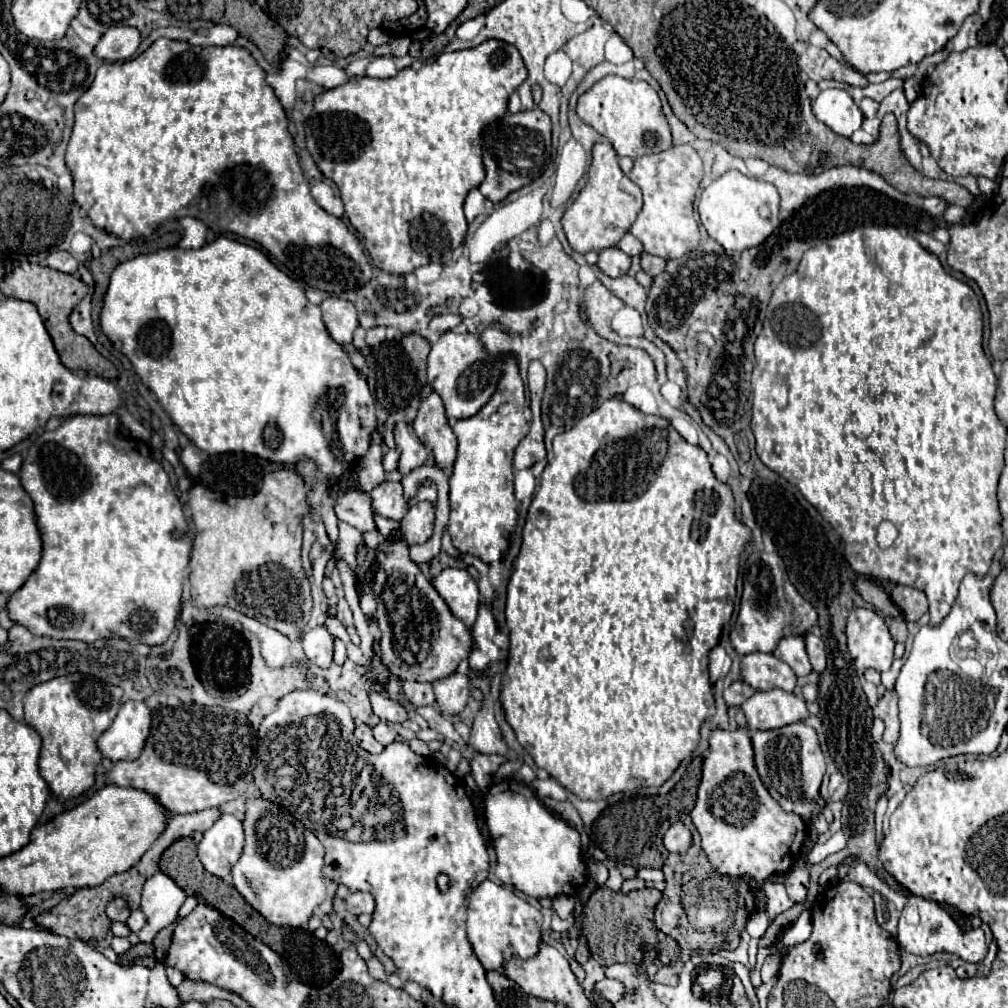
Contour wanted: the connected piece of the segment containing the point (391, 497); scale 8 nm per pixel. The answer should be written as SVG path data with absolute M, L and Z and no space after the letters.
M380 483L376 485L368 497L372 499L372 509L374 513L382 517L392 517L392 519L402 519L408 511L408 503L404 499L402 483Z

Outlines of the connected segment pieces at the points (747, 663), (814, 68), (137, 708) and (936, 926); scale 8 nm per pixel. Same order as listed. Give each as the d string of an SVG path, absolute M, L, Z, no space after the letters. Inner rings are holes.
M750 653L742 657L740 663L742 681L750 685L754 691L770 691L782 689L792 693L796 687L794 671L780 659L770 653Z
M796 41L792 49L798 55L798 67L814 81L836 79L836 81L858 85L858 87L864 87L864 83L868 83L860 73L840 65L826 49L820 49L802 41Z
M128 701L120 707L114 723L98 739L98 747L110 761L138 759L152 725L150 709L144 701Z
M912 894L908 896L908 902L901 912L896 941L904 951L922 957L937 952L949 952L968 963L980 963L988 953L988 943L984 939L982 929L962 931L939 903Z

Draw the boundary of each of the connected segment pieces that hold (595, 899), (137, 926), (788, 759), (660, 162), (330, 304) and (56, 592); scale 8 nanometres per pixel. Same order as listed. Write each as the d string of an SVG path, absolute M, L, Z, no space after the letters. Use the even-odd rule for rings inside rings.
M598 887L588 903L584 905L584 921L582 921L582 935L588 941L592 957L602 965L608 967L610 963L640 963L646 945L654 947L660 955L662 963L674 963L678 961L680 947L678 943L664 935L660 929L654 927L654 907L662 899L662 893L658 889L638 889L630 891L628 895L610 891L608 887Z
M140 909L132 911L132 915L130 915L130 919L128 919L128 927L130 927L134 933L138 933L144 925L146 925L146 915L144 915Z
M792 723L780 729L752 731L750 741L754 747L756 771L772 799L778 801L784 811L800 815L810 825L812 819L820 813L820 783L826 773L826 763L816 731L806 723Z
M690 145L672 147L656 155L644 155L634 161L630 179L642 189L644 207L632 225L630 233L636 235L644 251L664 259L680 259L700 243L698 223L694 219L694 197L702 179L702 161Z
M328 297L322 301L320 307L330 337L340 345L352 343L352 333L358 327L356 307L350 301L344 301L340 297Z
M74 415L68 421L64 421L58 429L42 433L34 445L30 447L22 469L20 469L20 481L26 493L34 501L36 509L36 521L42 533L42 543L44 543L44 553L42 559L36 567L36 571L30 575L30 579L20 587L8 601L6 609L12 621L28 627L34 635L46 635L52 639L78 639L84 643L94 643L96 639L106 639L106 637L122 637L126 641L140 641L150 647L162 645L170 633L174 631L176 617L180 613L180 599L182 599L182 585L188 573L188 563L190 563L190 551L192 551L192 533L188 519L184 515L182 503L170 483L168 473L162 469L162 465L148 457L148 447L142 441L130 441L132 437L126 437L118 433L116 425L120 425L116 415Z

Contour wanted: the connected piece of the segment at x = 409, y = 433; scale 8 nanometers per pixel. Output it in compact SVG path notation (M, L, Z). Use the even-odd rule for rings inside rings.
M406 423L396 425L394 437L396 437L396 449L400 451L398 467L408 475L412 469L420 467L428 459L428 449L416 439L412 427Z

